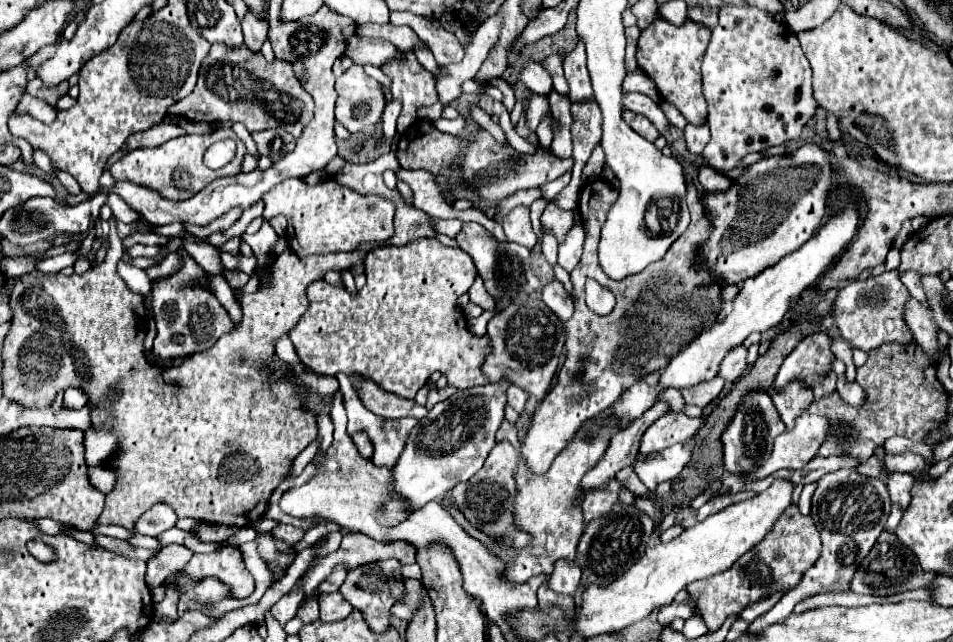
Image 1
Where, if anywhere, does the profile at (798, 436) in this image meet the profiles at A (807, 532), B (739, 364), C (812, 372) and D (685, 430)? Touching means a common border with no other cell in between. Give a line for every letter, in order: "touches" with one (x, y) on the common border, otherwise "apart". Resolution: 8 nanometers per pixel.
A: apart
B: apart
C: apart
D: apart

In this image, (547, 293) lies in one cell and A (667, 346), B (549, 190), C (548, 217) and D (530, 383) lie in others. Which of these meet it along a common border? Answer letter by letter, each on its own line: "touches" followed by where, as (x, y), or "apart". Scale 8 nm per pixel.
A: touches (572, 312)
B: apart
C: apart
D: touches (551, 310)

